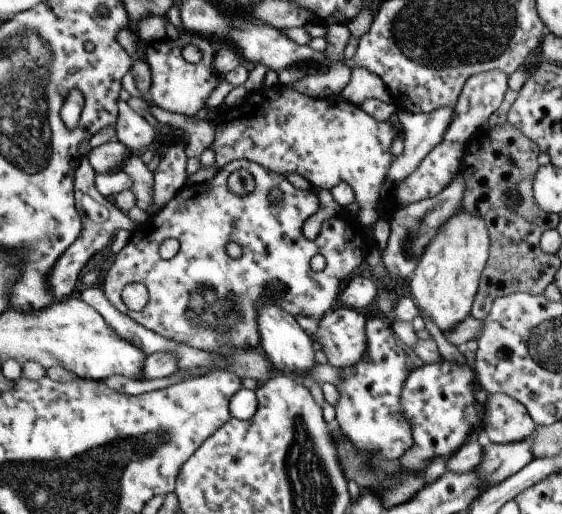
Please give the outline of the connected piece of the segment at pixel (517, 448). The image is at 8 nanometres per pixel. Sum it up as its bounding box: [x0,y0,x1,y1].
[473,439,533,490]

